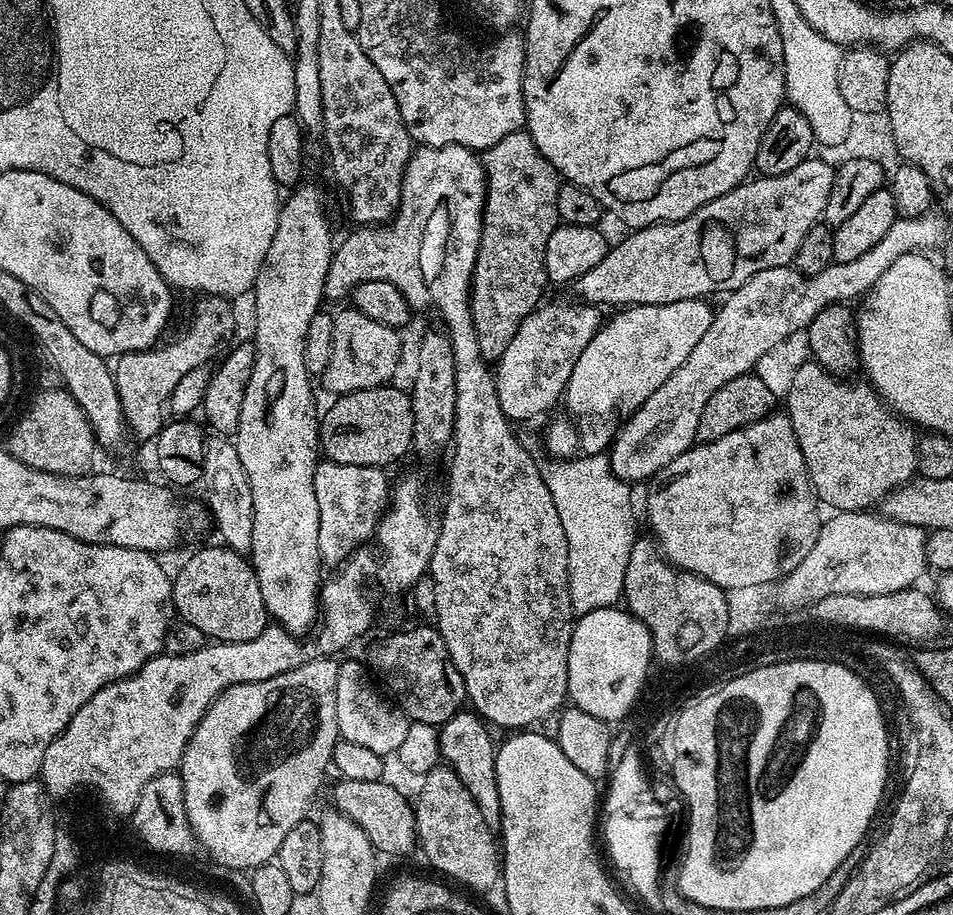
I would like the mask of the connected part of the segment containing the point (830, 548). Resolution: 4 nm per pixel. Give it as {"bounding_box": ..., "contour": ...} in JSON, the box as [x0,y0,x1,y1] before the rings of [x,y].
{"bounding_box":[775,510,928,610],"contour":[[[872,510],[836,512],[821,523],[810,554],[779,581],[775,603],[787,610],[808,610],[830,594],[873,596],[913,587],[928,568],[927,541],[925,529],[889,520]]]}

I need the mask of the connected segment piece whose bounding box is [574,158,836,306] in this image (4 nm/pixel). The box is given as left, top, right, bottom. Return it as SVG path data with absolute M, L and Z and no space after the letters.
M819 158L803 160L794 170L777 176L749 178L734 190L706 202L694 214L681 220L670 220L667 224L651 224L645 228L629 231L621 244L613 243L606 258L582 274L574 281L574 289L581 301L586 304L605 306L631 306L634 304L669 304L683 300L699 300L711 297L711 292L727 294L742 286L758 270L770 270L774 266L789 266L802 238L810 228L821 223L826 210L826 198L830 198L830 186L834 186L836 168Z

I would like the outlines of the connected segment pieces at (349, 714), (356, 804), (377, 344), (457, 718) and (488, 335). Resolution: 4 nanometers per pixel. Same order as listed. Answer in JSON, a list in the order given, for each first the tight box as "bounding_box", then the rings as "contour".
[{"bounding_box":[338,660,410,758],"contour":[[[356,660],[339,661],[338,730],[343,739],[354,742],[358,746],[367,746],[369,750],[374,750],[374,754],[388,758],[396,754],[399,746],[405,741],[410,721],[400,707],[382,695],[369,669],[361,661],[360,664]]]},{"bounding_box":[331,778,418,856],"contour":[[[343,778],[337,779],[337,784],[332,788],[331,807],[350,818],[370,838],[372,847],[377,853],[389,852],[392,856],[400,856],[403,852],[415,849],[418,844],[416,833],[415,807],[395,788],[384,780],[374,782],[350,782]]]},{"bounding_box":[322,306,400,397],"contour":[[[345,306],[340,313],[336,312],[333,315],[333,350],[329,365],[322,373],[325,390],[337,397],[387,385],[400,364],[400,336],[397,329],[366,318],[357,308]]]},{"bounding_box":[439,710,502,829],"contour":[[[461,710],[454,713],[445,724],[439,725],[440,754],[445,765],[452,768],[470,792],[470,798],[478,802],[478,811],[490,829],[499,829],[502,818],[502,798],[498,796],[498,774],[496,773],[497,745],[492,744],[489,725],[475,711]]]},{"bounding_box":[470,130,562,362],"contour":[[[527,130],[506,134],[502,142],[494,142],[494,146],[486,149],[482,159],[488,189],[484,199],[484,229],[480,235],[470,295],[480,353],[484,355],[485,361],[496,362],[506,346],[510,346],[510,338],[514,338],[518,326],[545,299],[544,287],[549,287],[550,284],[546,274],[546,242],[550,242],[550,234],[554,234],[560,224],[558,190],[562,180],[556,167],[545,158],[542,150],[538,150],[534,138]]]}]

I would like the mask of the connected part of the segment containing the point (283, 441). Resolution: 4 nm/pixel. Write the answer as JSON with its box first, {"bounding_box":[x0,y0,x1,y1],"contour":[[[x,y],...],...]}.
{"bounding_box":[234,182,334,637],"contour":[[[300,182],[287,193],[286,199],[281,203],[278,214],[278,230],[274,234],[274,242],[270,242],[270,250],[266,250],[264,264],[258,270],[256,283],[250,293],[251,299],[256,299],[256,337],[254,343],[254,374],[250,374],[250,386],[246,386],[246,398],[242,398],[242,415],[238,418],[238,430],[234,434],[234,443],[238,450],[238,458],[246,470],[246,478],[250,478],[250,494],[254,494],[254,534],[252,535],[252,550],[250,563],[258,578],[258,586],[262,586],[262,602],[266,602],[266,610],[269,617],[281,628],[294,636],[303,637],[311,633],[317,627],[320,615],[320,589],[322,587],[322,575],[320,576],[320,564],[322,557],[318,546],[318,494],[314,494],[314,470],[322,459],[320,451],[320,429],[318,427],[318,408],[316,412],[316,396],[312,393],[313,377],[306,368],[306,342],[307,331],[310,322],[313,321],[316,312],[321,311],[325,303],[324,283],[326,282],[326,270],[330,270],[330,262],[334,251],[334,239],[328,233],[328,216],[324,213],[324,196],[316,184],[304,184]]]}

